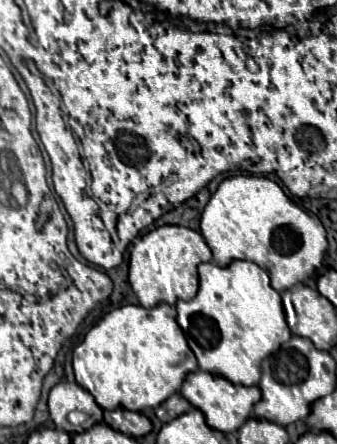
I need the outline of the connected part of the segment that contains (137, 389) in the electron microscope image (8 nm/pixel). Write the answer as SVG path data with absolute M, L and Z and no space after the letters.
M159 303L151 309L141 305L125 305L107 313L83 339L83 343L73 351L73 369L75 381L87 389L101 409L129 409L129 411L145 411L159 407L167 397L177 393L183 385L183 377L187 373L197 371L197 359L187 345L183 329L179 329L175 307L167 303Z

